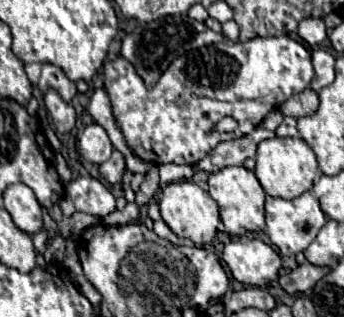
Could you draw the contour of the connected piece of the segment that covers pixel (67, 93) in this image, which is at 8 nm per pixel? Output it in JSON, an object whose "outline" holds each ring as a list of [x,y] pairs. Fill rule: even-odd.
{"outline":[[[45,63],[41,67],[41,77],[37,81],[37,87],[39,87],[41,93],[45,93],[49,89],[55,89],[65,101],[71,101],[75,97],[75,93],[77,93],[75,83],[67,79],[63,69],[59,69],[57,65],[49,65],[49,63]]]}

